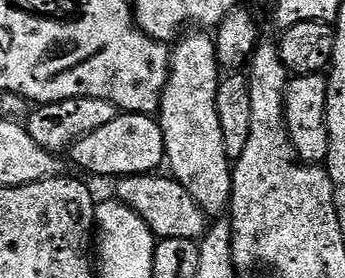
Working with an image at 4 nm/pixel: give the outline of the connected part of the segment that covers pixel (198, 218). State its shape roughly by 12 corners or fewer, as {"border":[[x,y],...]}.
{"border":[[173,176],[117,179],[155,239],[198,240],[208,215]]}

